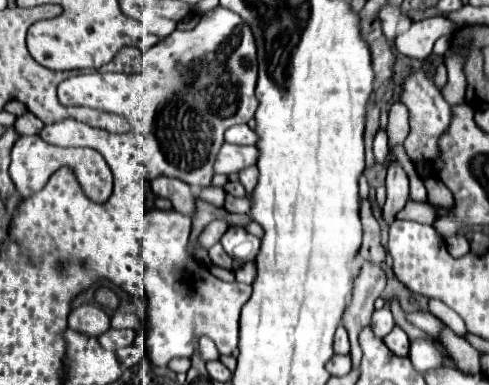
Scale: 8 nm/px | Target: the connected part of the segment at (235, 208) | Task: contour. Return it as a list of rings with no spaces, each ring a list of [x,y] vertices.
[[[226,197],[226,209],[232,211],[232,213],[248,213],[250,209],[250,199],[244,197],[244,199],[236,199],[236,197]]]

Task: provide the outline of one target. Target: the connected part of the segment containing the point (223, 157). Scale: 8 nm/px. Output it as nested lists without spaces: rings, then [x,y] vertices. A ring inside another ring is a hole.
[[[224,143],[220,153],[216,155],[214,173],[222,173],[222,175],[236,173],[242,167],[256,163],[256,157],[258,157],[256,147],[238,147],[238,145]]]

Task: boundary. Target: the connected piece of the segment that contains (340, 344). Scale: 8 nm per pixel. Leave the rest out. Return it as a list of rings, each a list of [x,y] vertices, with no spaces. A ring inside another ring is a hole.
[[[342,325],[336,329],[336,335],[334,335],[334,351],[340,353],[340,355],[348,355],[350,353],[348,333],[346,333],[346,329]]]

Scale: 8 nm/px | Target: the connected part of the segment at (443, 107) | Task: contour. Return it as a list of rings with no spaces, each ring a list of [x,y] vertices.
[[[414,71],[408,75],[406,83],[404,83],[404,91],[400,97],[408,111],[410,111],[410,135],[404,141],[404,149],[408,153],[408,157],[416,163],[422,159],[440,159],[440,147],[438,147],[438,139],[440,135],[444,135],[454,119],[454,111],[452,105],[444,99],[444,95],[434,87],[434,83],[430,81],[430,77],[426,77],[420,71]]]

